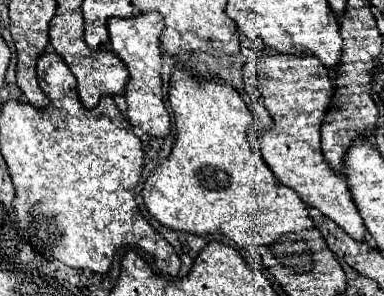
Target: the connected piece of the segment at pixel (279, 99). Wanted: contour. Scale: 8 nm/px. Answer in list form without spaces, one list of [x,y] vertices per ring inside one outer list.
[[[310,53],[304,55],[262,55],[252,57],[244,65],[244,73],[248,73],[252,63],[252,73],[258,73],[258,89],[264,99],[264,107],[270,113],[274,125],[270,131],[258,133],[260,147],[266,165],[272,173],[276,173],[278,181],[282,185],[288,185],[298,193],[298,197],[318,209],[324,217],[334,219],[338,227],[342,227],[352,239],[366,241],[366,227],[362,223],[362,217],[352,201],[350,189],[346,181],[336,175],[320,149],[320,127],[322,119],[332,105],[334,87],[328,75],[328,69],[312,57]]]

